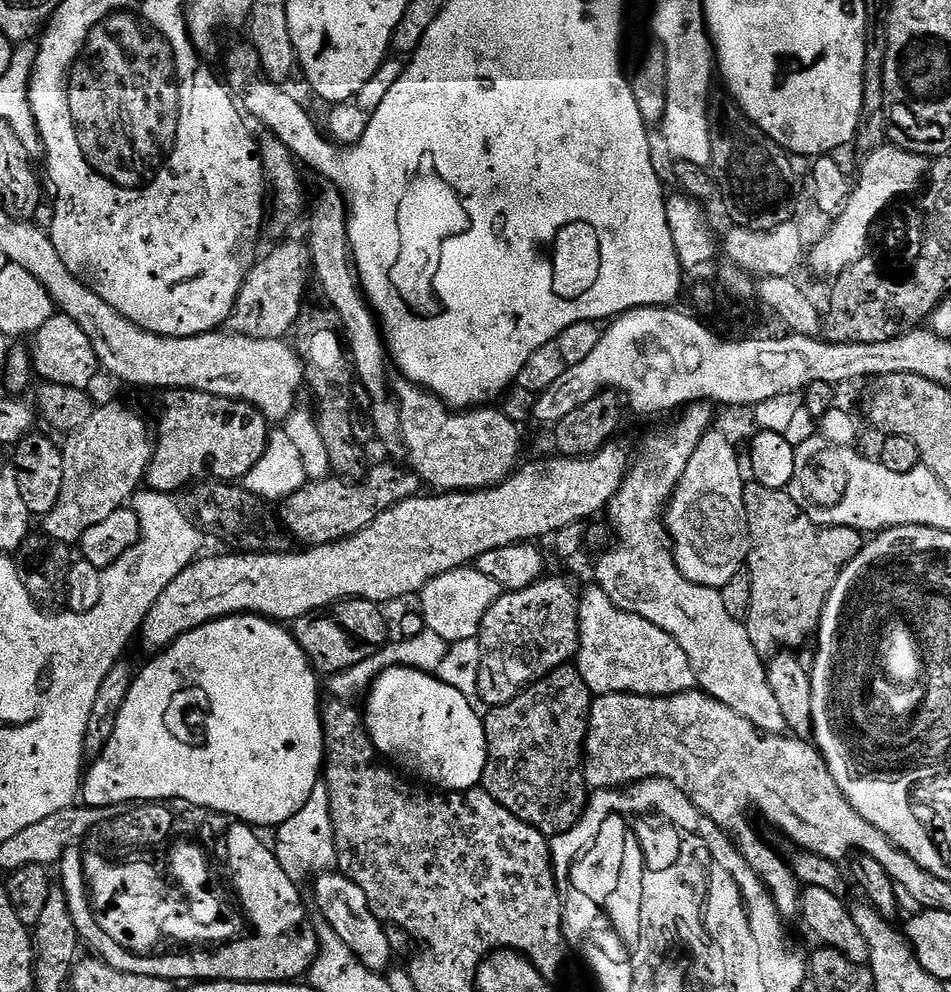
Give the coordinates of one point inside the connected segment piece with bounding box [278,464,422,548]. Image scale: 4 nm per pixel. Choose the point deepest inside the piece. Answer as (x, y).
(321, 512)

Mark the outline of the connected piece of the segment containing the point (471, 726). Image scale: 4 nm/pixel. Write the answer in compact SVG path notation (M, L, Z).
M416 668L386 670L373 680L363 704L362 723L369 739L372 740L373 748L381 757L385 756L383 759L401 773L413 772L420 779L417 781L445 792L466 792L483 781L488 757L484 742L483 719L472 713L472 708L468 705L471 703L462 693L438 680L433 673L419 672Z

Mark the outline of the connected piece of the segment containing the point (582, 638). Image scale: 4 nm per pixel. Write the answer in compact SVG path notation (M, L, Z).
M598 586L588 588L578 600L578 643L576 646L576 655L574 657L574 667L580 677L580 681L588 687L588 691L593 697L609 696L610 694L618 694L619 692L628 692L631 696L673 696L679 692L691 692L697 687L696 679L692 674L692 668L689 666L688 659L684 651L678 646L675 639L670 634L666 634L658 626L654 626L650 622L646 622L641 616L635 616L629 612L623 612L621 608L617 608L614 602L610 602L610 598Z

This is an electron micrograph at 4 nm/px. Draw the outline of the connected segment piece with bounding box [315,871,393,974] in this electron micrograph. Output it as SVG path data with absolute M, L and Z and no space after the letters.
M332 872L315 877L316 908L324 915L323 923L332 929L335 936L342 938L346 946L350 946L352 955L358 957L362 966L366 966L371 972L387 973L393 961L391 962L392 944L384 933L385 925L372 913L366 902L366 894L362 894L359 886L347 876Z

